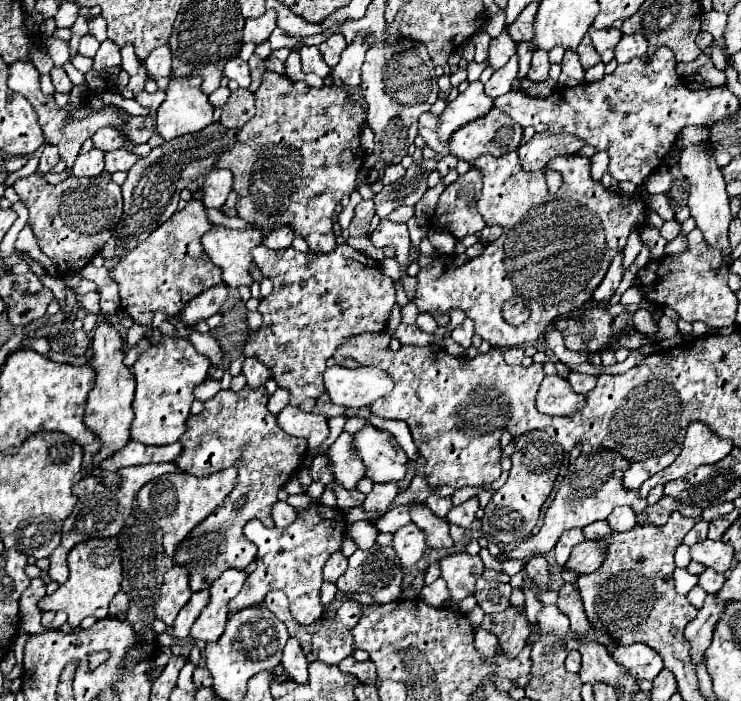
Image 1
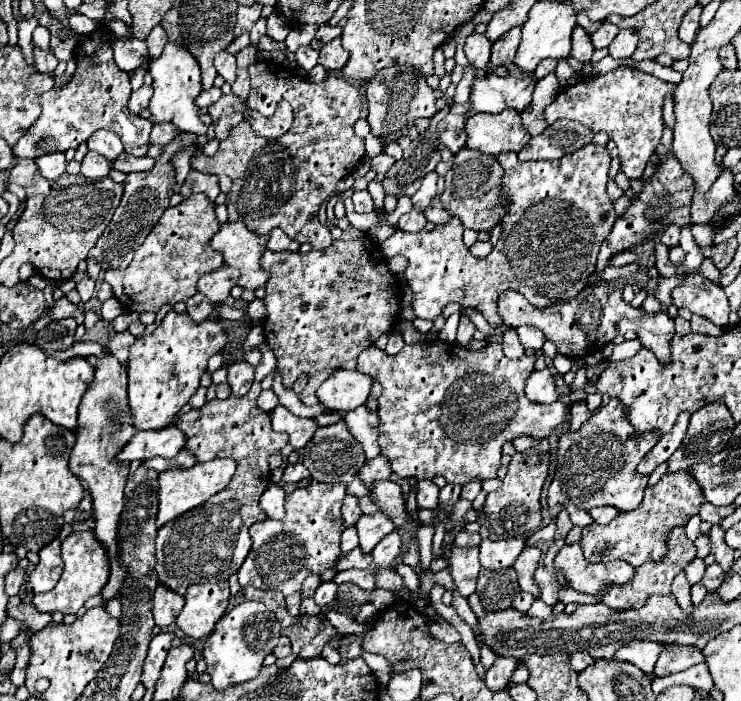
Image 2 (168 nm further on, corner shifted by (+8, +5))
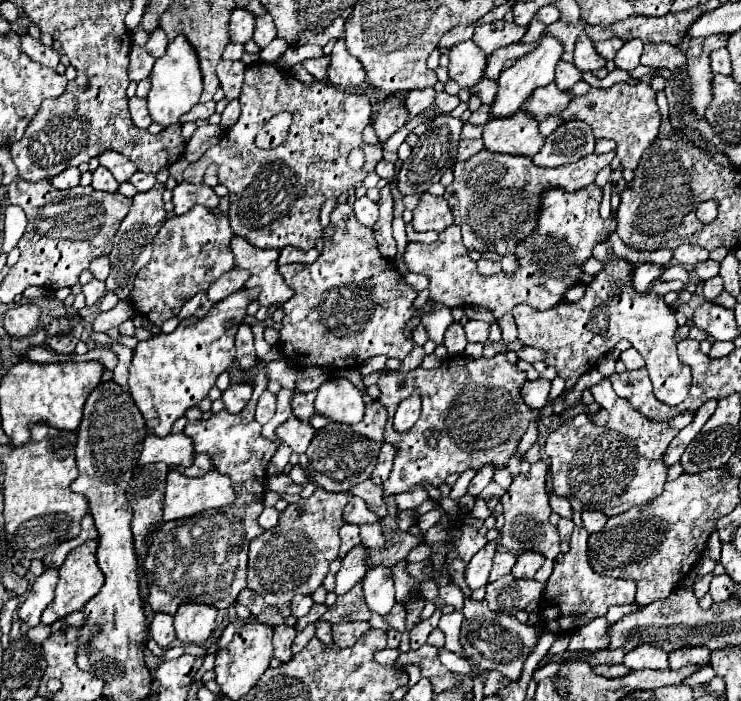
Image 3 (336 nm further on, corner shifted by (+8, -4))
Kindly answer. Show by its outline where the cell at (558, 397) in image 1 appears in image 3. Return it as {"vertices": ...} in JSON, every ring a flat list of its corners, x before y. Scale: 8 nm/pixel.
{"vertices":[[544,378,528,382,522,388,522,398,532,408,544,408,548,402,548,394,550,394,550,380]]}

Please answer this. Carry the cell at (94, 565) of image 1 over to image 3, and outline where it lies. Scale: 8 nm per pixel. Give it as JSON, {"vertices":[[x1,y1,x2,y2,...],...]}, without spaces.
{"vertices":[[86,540,84,544,80,544,78,548,74,548,66,556,66,560,64,560,64,564,60,568,60,580,58,580,58,586,56,586,56,598,42,612,42,618,40,618,42,624,52,624,58,618,64,618,64,616,68,616,68,614,72,614,76,610,82,610,84,604,100,592,100,588,104,584,104,574,100,572,98,564,96,564,96,544,98,544,96,540]]}

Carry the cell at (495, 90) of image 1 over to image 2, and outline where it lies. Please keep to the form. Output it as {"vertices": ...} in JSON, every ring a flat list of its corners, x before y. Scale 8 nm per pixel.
{"vertices":[[514,27,512,31,508,31,508,35,504,35,504,39,498,39,492,47,492,59,490,65,504,65,506,61,512,61,516,55,516,49,520,45,520,27]]}

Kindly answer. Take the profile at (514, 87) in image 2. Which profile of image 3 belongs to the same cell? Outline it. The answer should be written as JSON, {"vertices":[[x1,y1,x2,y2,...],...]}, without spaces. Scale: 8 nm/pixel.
{"vertices":[[548,84,544,88,536,88,530,98,524,102,522,110,530,114,534,120,542,120,548,114,560,114,568,102,572,100,572,94,562,92,556,88,556,84]]}

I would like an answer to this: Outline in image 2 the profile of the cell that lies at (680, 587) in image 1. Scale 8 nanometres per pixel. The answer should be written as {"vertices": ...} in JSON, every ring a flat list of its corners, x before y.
{"vertices":[[698,557,696,561,692,561,692,563,690,563,690,567,686,567,686,577,688,577,690,585,700,583,700,581,702,581,702,577,704,577,704,571,706,571,704,559,700,559,700,557]]}

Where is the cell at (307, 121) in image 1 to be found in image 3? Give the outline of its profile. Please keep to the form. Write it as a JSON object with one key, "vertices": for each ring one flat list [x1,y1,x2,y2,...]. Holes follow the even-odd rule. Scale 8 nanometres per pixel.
{"vertices":[[254,62,246,68,244,86,240,94,242,114,238,122,220,138,220,142,208,148,200,160,188,164,184,170,184,180,192,184,202,184,206,168,210,164,218,166,218,180,230,192,230,226,236,236,244,236,256,248,282,248,296,246,300,250,310,250,318,240,324,238,324,228,320,226,320,208,328,198,338,198,342,192,348,192,354,186,360,186,364,174,374,170,382,160,382,146,372,146,362,142,362,130,370,122,372,106,364,94,344,92,328,82,314,82,312,86,304,86,290,72,280,72,272,64],[278,112,292,112,294,120,290,126,290,136,284,144,272,150,260,150,254,144,256,134,262,126],[352,148,360,148,366,156,366,164,360,170,352,170,348,166,348,152]]}

